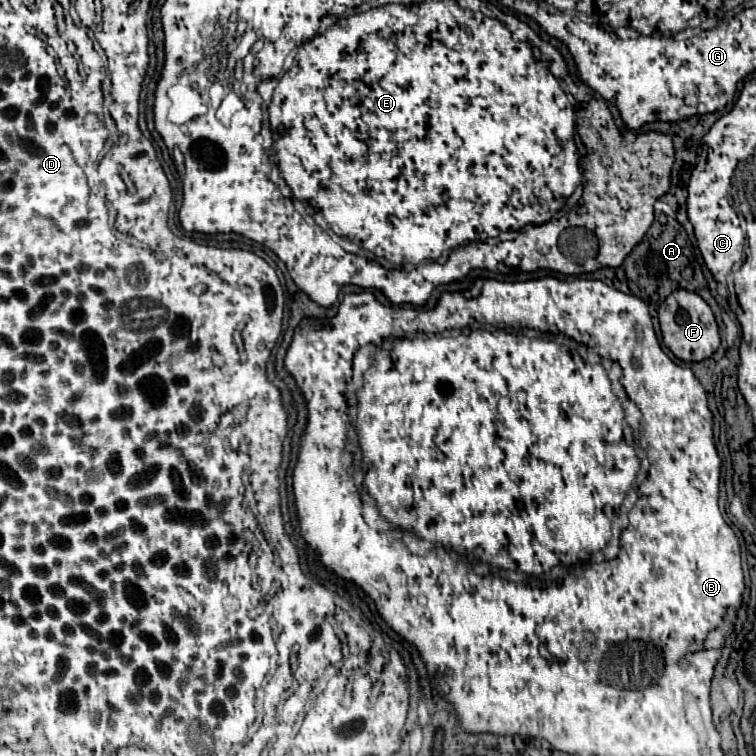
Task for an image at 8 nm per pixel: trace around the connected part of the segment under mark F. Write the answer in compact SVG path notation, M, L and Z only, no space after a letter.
M688 290L672 292L660 306L660 328L664 344L672 350L672 354L684 362L700 362L706 360L720 346L720 328L716 318L702 296Z

